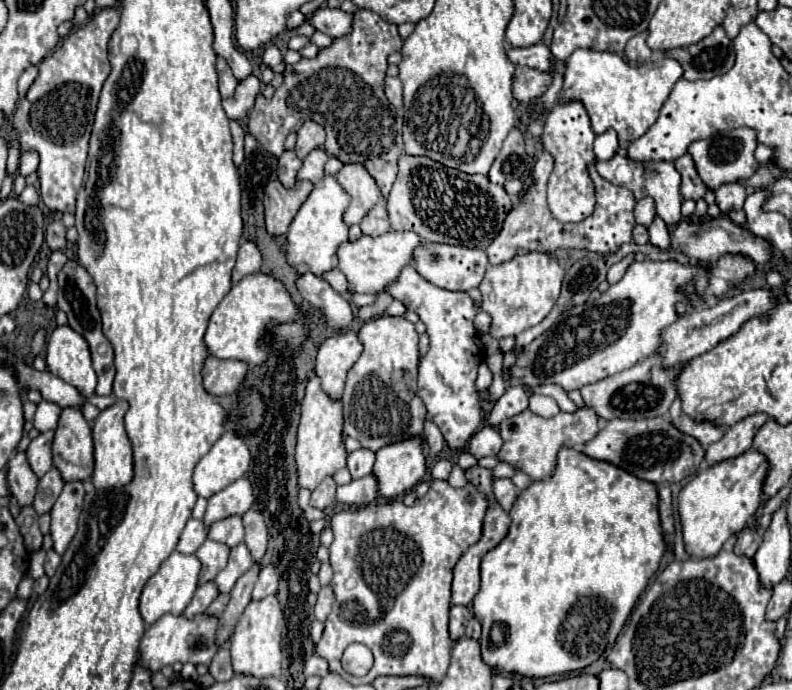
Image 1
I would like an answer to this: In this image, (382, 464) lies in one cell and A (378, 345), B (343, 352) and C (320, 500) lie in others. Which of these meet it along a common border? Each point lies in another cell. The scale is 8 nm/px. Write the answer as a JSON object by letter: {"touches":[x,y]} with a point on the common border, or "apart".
{"A":{"touches":[402,440]},"B":"apart","C":"apart"}

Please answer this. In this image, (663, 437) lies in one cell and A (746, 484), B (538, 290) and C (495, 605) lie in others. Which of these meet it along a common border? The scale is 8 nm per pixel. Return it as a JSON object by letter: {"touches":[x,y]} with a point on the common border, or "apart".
{"A":{"touches":[691,476]},"B":"apart","C":{"touches":[617,467]}}

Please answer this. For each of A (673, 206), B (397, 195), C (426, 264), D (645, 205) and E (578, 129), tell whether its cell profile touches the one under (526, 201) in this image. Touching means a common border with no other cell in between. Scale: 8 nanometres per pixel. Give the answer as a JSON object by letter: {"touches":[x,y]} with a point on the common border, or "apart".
{"A":{"touches":[631,192]},"B":{"touches":[502,226]},"C":{"touches":[487,257]},"D":{"touches":[633,213]},"E":{"touches":[546,191]}}

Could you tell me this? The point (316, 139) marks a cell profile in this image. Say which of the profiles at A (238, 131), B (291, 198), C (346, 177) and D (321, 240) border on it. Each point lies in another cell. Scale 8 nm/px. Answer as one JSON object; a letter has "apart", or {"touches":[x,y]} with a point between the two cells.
{"A":"apart","B":"apart","C":"apart","D":"apart"}

